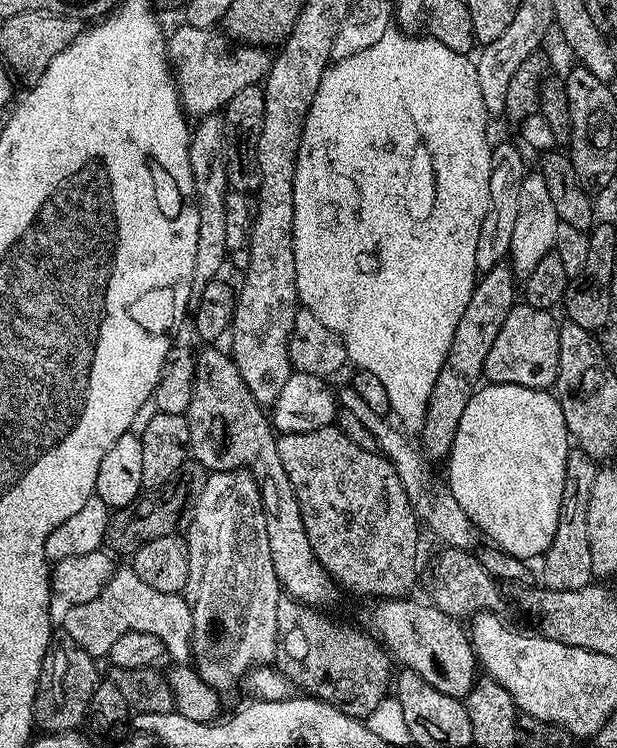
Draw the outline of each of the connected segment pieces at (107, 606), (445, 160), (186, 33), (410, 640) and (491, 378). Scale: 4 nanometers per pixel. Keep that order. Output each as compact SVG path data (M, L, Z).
M131 566L117 567L110 582L91 602L73 604L64 616L67 639L77 648L86 650L94 658L107 657L110 646L122 638L122 634L142 632L154 634L164 643L164 651L177 664L188 664L193 659L192 651L192 611L187 599L175 592L154 590L146 586Z
M389 30L381 40L374 42L374 46L345 60L336 60L324 71L318 94L314 94L314 102L306 114L306 122L300 135L300 149L296 155L292 237L296 295L299 303L307 311L314 313L318 322L322 322L340 336L349 361L353 365L356 363L355 367L359 371L375 374L382 381L391 415L396 415L395 419L412 434L419 433L424 426L434 382L438 382L438 374L454 342L454 330L458 330L456 312L463 313L466 310L478 279L472 240L448 240L448 232L464 232L472 236L472 224L482 224L480 194L454 192L454 182L490 182L492 173L490 158L493 145L488 144L490 117L482 102L482 90L478 86L475 63L468 59L465 53L450 50L450 46L442 46L442 42L433 40L427 34L419 38L409 38L399 30Z
M186 23L179 27L167 37L166 51L180 89L180 107L189 117L211 116L227 109L238 90L260 84L268 75L272 56L267 47L244 42L235 44L216 28L199 28Z
M384 598L373 603L376 605L372 608L371 631L401 669L418 674L434 690L442 690L442 694L457 698L468 696L478 679L478 665L465 625L463 628L457 617L446 615L431 603L419 604L412 599Z
M517 302L510 314L506 314L506 323L502 330L498 330L498 338L494 338L494 346L490 346L490 354L486 354L483 379L489 384L551 389L558 374L560 328L552 315L549 309Z

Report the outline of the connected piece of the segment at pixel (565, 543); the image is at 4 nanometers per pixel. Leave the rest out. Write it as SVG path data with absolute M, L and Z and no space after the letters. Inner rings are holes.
M573 447L566 458L566 482L564 483L564 501L560 507L558 518L558 530L554 530L554 538L550 546L545 550L542 563L544 563L544 576L542 572L542 584L545 588L554 590L578 590L589 587L593 583L592 563L590 562L590 534L586 527L586 506L590 498L590 486L594 482L598 471L597 461L587 456L581 448Z

